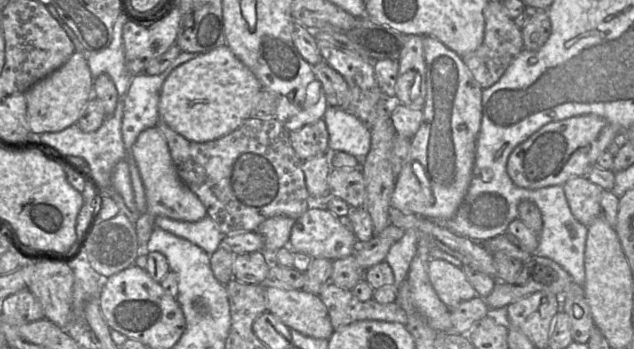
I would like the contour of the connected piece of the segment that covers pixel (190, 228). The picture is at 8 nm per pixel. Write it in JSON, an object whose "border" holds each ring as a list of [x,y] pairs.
{"border":[[[208,215],[197,222],[157,217],[155,226],[196,244],[209,255],[222,245],[224,237],[219,226]]]}

